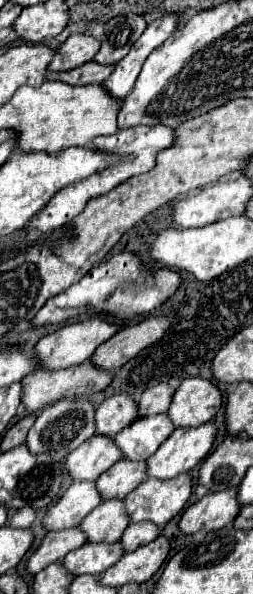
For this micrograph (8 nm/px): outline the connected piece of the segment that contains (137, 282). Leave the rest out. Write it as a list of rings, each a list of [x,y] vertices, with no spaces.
[[[123,251],[123,253],[113,255],[109,261],[97,263],[79,283],[71,285],[67,291],[59,293],[57,297],[51,297],[43,305],[43,309],[37,313],[33,323],[35,325],[63,323],[81,313],[89,313],[91,307],[97,311],[115,313],[119,319],[133,319],[159,307],[167,297],[175,293],[179,283],[181,283],[179,273],[169,271],[169,269],[149,269],[141,263],[137,255]]]

